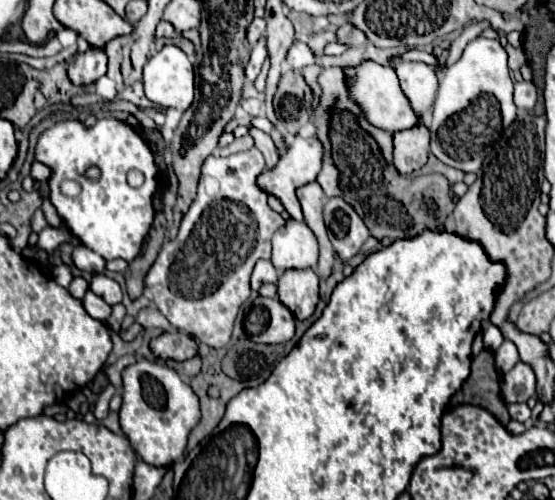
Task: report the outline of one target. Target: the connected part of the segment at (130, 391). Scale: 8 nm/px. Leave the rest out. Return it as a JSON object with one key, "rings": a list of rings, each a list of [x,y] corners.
{"rings":[[[139,359],[123,371],[123,405],[119,411],[121,429],[135,453],[149,465],[165,467],[183,455],[187,437],[199,421],[199,397],[179,373],[159,361]]]}

